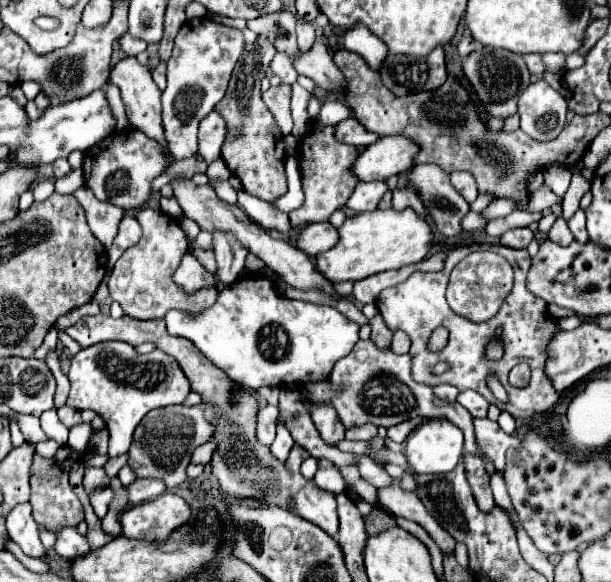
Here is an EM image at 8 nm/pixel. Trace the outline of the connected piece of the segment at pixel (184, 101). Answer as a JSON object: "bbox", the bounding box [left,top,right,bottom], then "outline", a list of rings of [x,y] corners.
{"bbox":[162,18,244,160],"outline":[[[208,18],[188,20],[180,28],[174,40],[172,58],[168,62],[168,86],[162,92],[162,120],[174,160],[184,160],[198,152],[198,122],[224,98],[230,74],[242,54],[242,48],[244,38],[240,30]]]}

